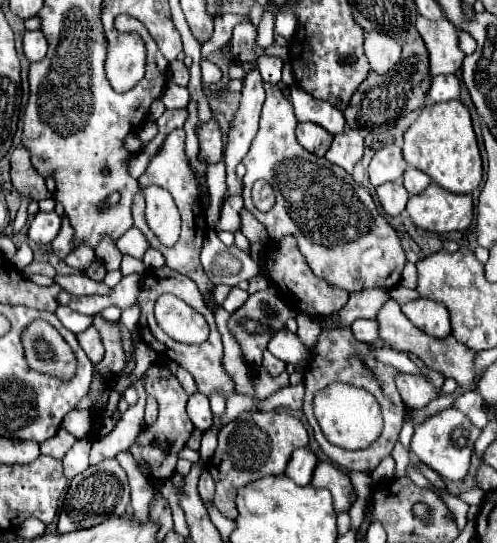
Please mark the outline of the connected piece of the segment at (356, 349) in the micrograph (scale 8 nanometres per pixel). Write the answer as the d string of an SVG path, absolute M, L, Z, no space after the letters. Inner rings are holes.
M335 328L335 330L323 330L317 344L311 348L311 362L309 362L309 368L305 370L303 374L303 380L305 380L305 406L303 406L303 414L307 416L313 432L315 432L315 440L319 442L321 450L329 456L329 460L333 464L337 464L339 468L347 470L347 472L373 472L377 468L377 464L391 454L397 442L397 436L401 432L403 422L406 414L406 406L404 405L401 396L397 394L397 388L395 388L395 374L397 370L389 364L383 364L379 360L375 360L371 356L371 350L369 350L369 344L365 342L357 342L353 340L353 332L351 328ZM333 382L345 382L345 384L351 384L351 386L357 386L357 388L363 388L367 392L371 392L375 396L375 400L379 402L381 406L381 416L385 420L385 426L383 426L383 432L381 436L365 450L357 450L357 452L351 452L351 450L343 450L339 446L331 446L331 442L323 436L315 416L313 416L313 396L315 396L315 390L323 390L325 386L333 384Z

